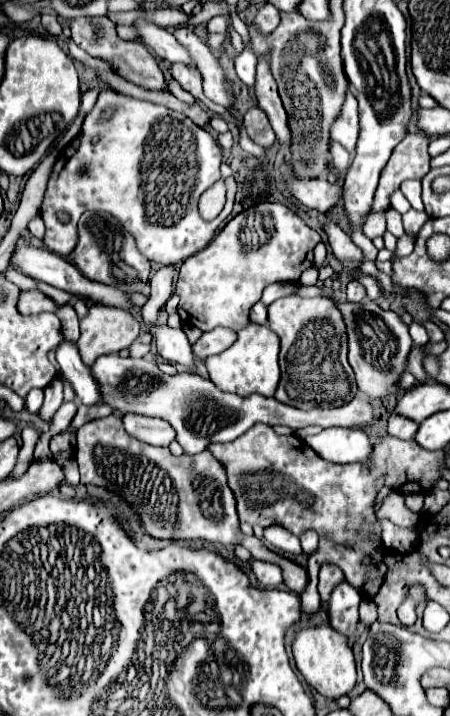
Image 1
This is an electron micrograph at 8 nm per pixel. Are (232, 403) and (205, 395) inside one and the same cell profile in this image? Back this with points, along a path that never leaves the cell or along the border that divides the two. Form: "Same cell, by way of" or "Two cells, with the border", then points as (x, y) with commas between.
Same cell, by way of (219, 397)

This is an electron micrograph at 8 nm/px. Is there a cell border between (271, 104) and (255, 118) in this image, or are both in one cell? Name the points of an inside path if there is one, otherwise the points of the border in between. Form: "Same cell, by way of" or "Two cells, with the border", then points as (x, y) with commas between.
Two cells, with the border (257, 105), (261, 109), (263, 109), (263, 111), (267, 114), (267, 117), (271, 122), (271, 127), (273, 128), (275, 135), (277, 136), (278, 142)

